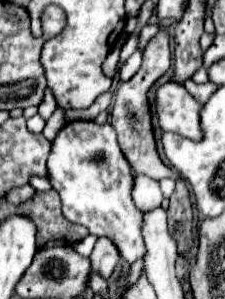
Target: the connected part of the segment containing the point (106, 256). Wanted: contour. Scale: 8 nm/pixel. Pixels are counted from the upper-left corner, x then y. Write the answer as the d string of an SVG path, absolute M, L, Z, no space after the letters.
M107 236L99 238L91 252L91 268L101 272L103 278L109 278L119 262L121 262L121 254L119 254L117 246L111 242L111 238L107 238Z

